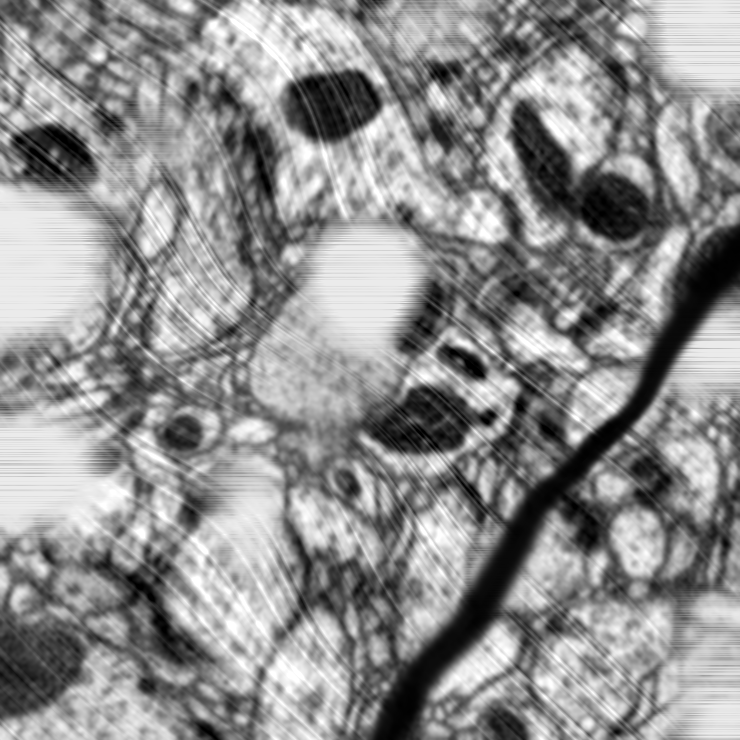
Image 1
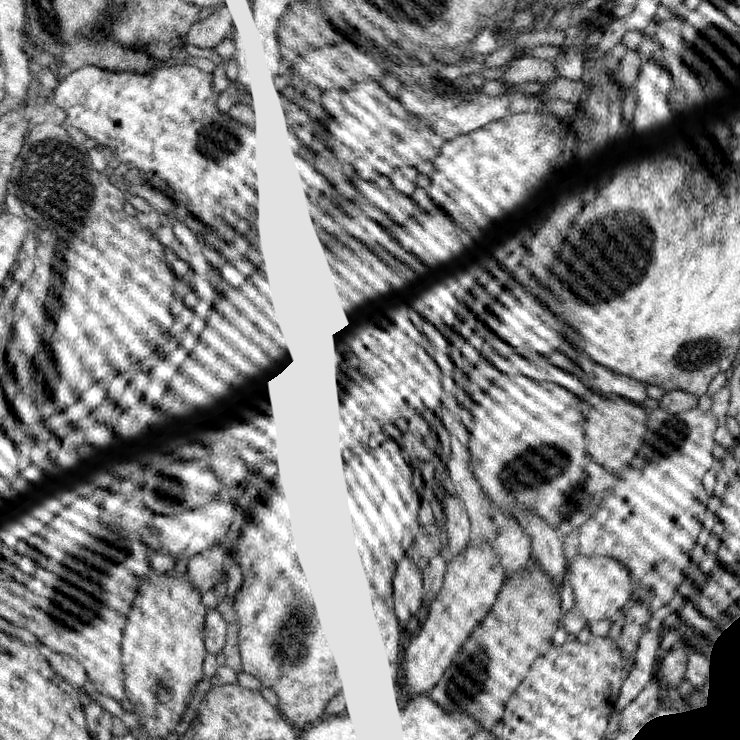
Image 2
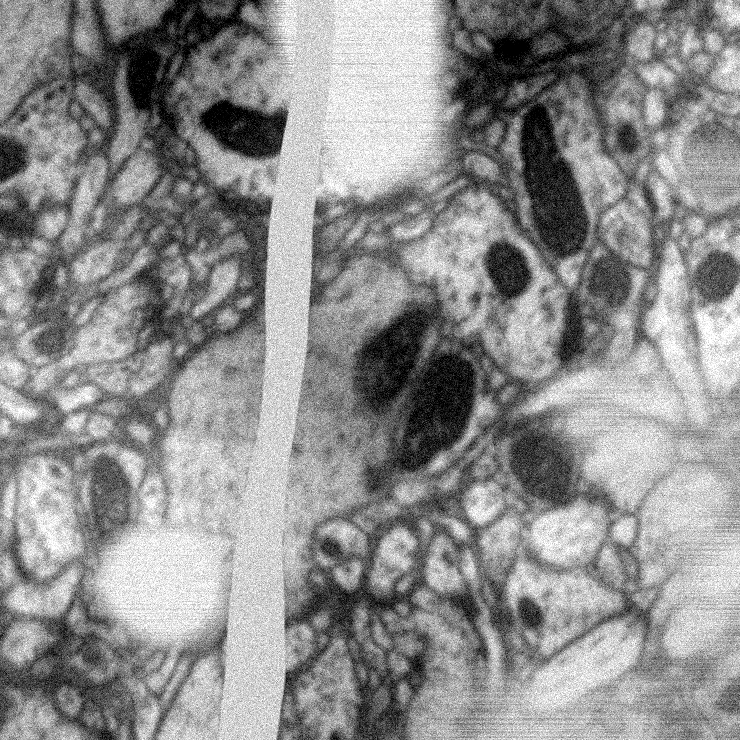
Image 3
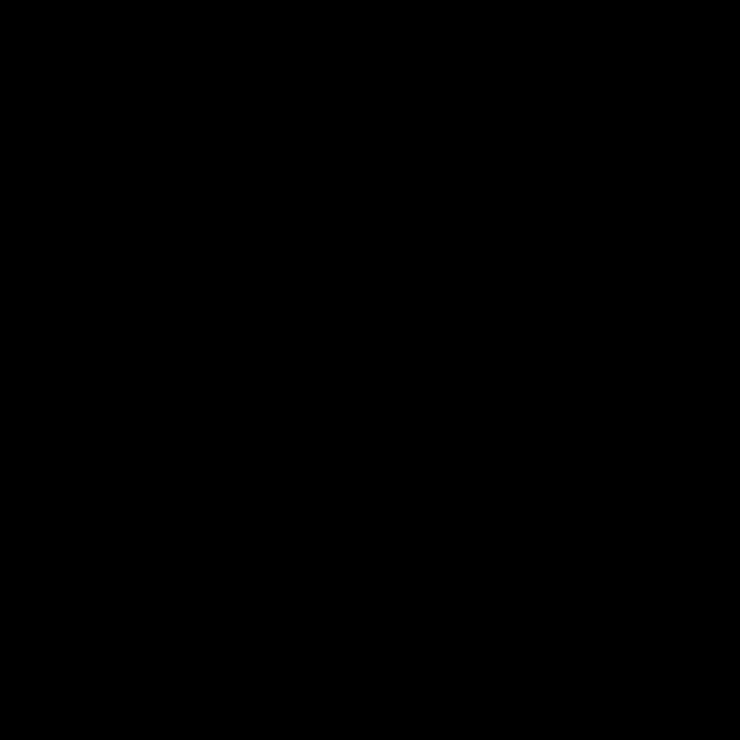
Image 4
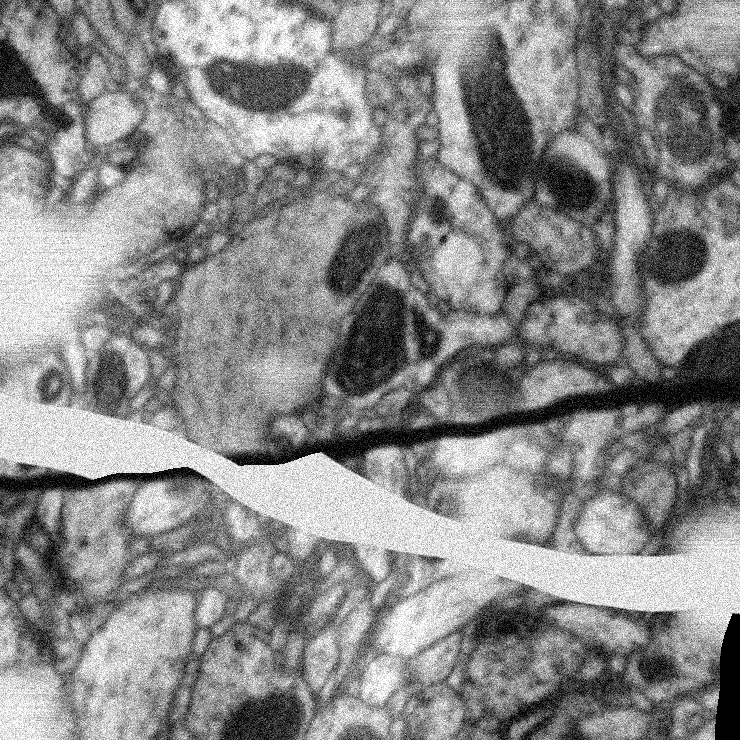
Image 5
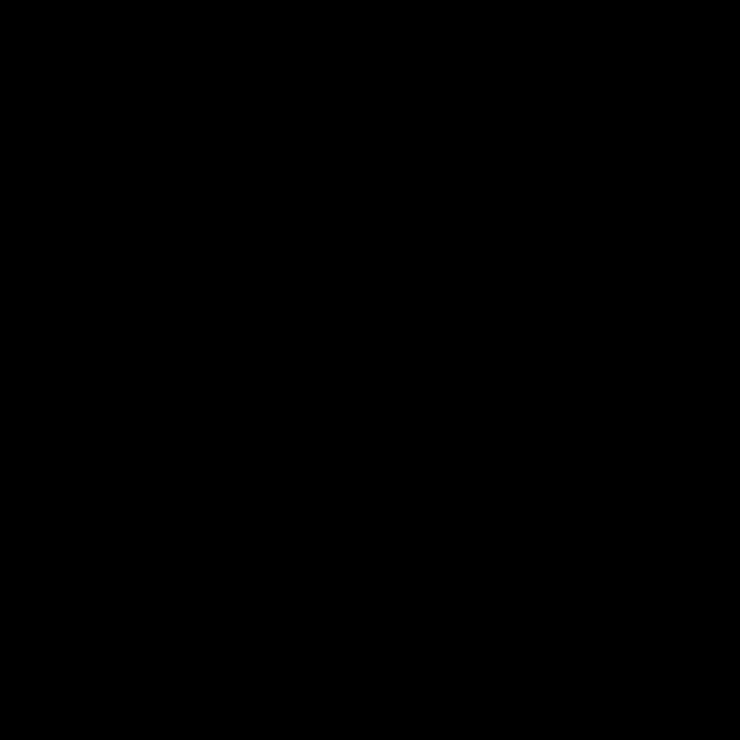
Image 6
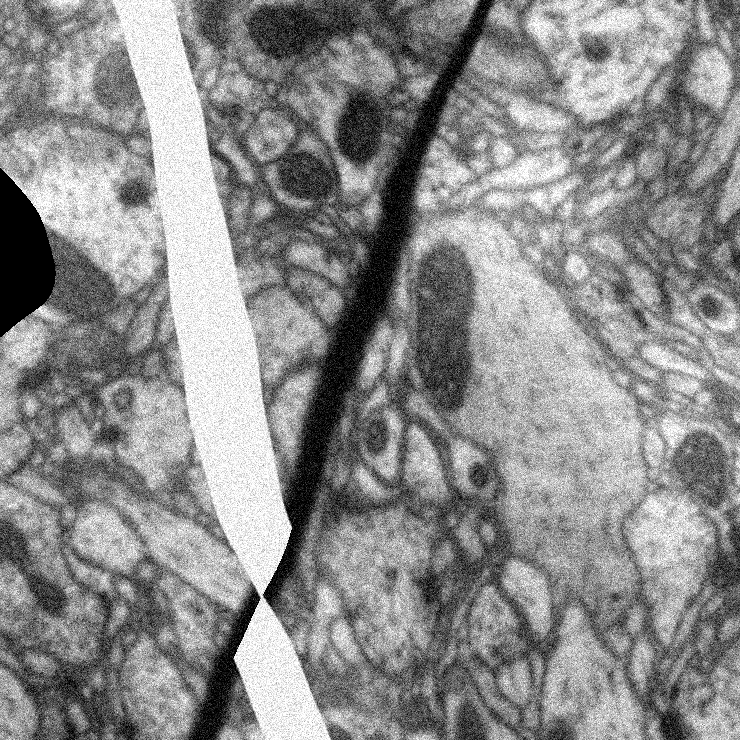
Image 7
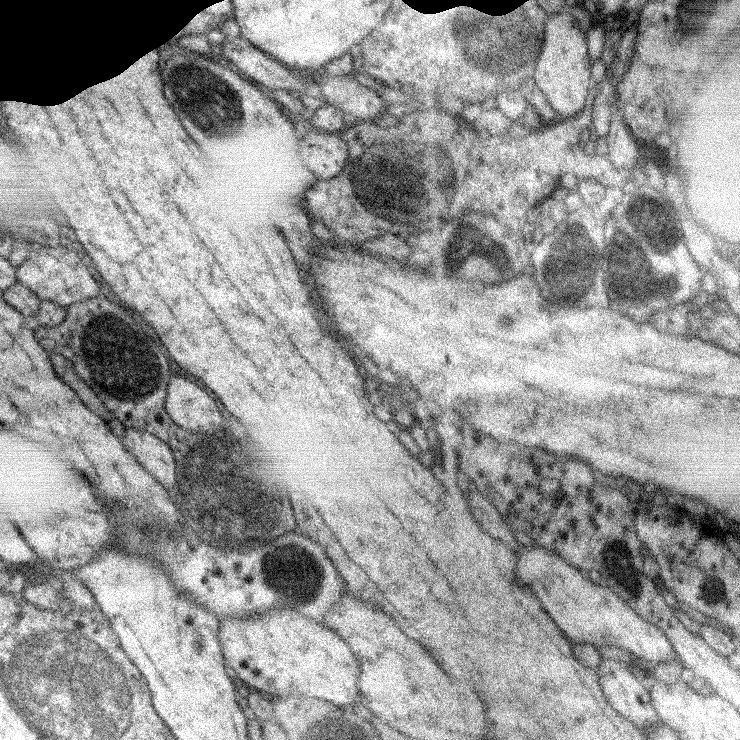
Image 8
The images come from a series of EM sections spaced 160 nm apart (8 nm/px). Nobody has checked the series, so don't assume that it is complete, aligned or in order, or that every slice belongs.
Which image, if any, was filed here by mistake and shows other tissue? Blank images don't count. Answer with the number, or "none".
8

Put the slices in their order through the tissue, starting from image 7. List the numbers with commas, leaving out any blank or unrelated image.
7, 3, 5, 1, 2

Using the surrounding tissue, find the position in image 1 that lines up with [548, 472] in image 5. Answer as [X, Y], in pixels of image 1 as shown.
[580, 489]

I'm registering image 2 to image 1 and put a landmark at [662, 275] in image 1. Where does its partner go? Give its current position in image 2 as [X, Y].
[559, 259]

